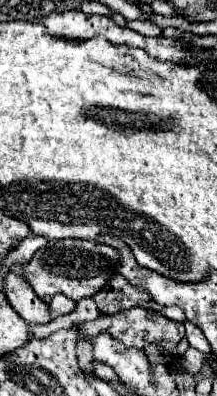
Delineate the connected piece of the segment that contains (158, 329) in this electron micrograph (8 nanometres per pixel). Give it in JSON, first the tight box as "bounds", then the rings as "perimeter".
{"bounds":[79,307,185,371],"perimeter":[[[131,307],[131,309],[125,309],[125,311],[119,311],[115,315],[99,315],[95,321],[87,321],[87,323],[81,323],[79,327],[87,337],[95,337],[99,333],[109,333],[113,339],[121,341],[127,349],[139,349],[147,355],[149,359],[149,365],[151,365],[151,371],[157,367],[157,365],[169,365],[169,367],[175,367],[175,363],[179,361],[179,353],[177,353],[177,345],[179,341],[185,337],[185,325],[183,323],[177,323],[177,321],[171,321],[167,317],[163,317],[161,313],[153,313],[153,311],[147,311],[143,307]]]}

